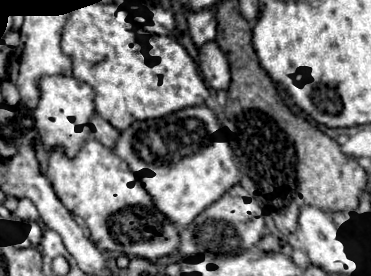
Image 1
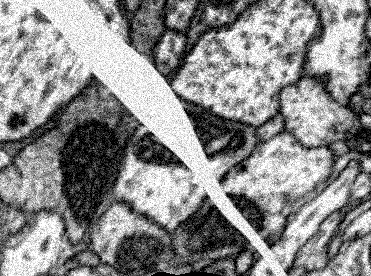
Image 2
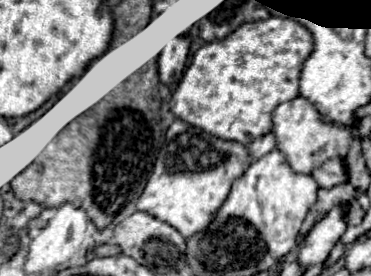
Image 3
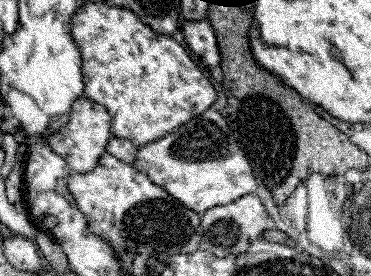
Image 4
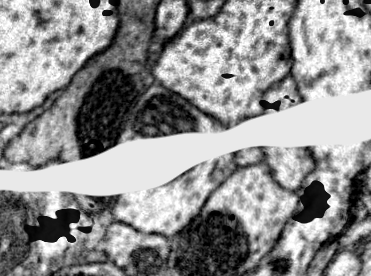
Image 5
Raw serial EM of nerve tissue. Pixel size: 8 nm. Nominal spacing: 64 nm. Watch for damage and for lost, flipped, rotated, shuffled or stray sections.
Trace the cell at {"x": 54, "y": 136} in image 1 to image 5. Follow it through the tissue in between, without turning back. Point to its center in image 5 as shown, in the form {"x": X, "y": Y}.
{"x": 288, "y": 156}

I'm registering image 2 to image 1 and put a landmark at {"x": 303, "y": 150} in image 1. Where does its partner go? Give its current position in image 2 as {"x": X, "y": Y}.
{"x": 53, "y": 162}

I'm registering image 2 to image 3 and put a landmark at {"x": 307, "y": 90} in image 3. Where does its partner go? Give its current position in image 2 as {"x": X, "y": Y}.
{"x": 308, "y": 74}

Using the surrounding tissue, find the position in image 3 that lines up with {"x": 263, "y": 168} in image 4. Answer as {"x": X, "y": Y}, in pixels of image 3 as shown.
{"x": 127, "y": 190}

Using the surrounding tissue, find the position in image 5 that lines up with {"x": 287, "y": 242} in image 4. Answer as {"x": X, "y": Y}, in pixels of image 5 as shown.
{"x": 86, "y": 261}

